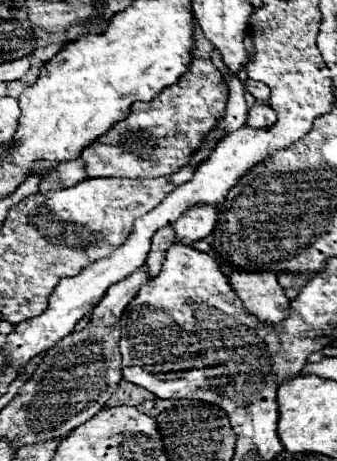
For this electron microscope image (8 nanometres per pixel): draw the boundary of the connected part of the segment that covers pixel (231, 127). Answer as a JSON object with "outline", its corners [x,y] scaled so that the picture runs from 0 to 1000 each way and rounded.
{"outline":[[[682,165],[677,187],[682,187],[682,217],[671,230],[671,252],[647,260],[647,278],[665,286],[694,286],[724,273],[736,230],[724,217],[724,182],[706,174],[706,165]]]}

